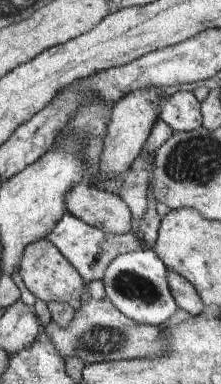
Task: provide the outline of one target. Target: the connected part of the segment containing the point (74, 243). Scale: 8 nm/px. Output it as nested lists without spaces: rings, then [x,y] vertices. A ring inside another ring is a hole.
[[[69,212],[61,219],[56,229],[50,232],[48,240],[77,268],[86,284],[94,280],[102,280],[108,266],[110,266],[111,262],[118,258],[118,256],[133,251],[140,251],[145,247],[138,234],[127,233],[124,235],[116,235],[104,232],[97,227],[89,226],[88,223],[75,218]]]

